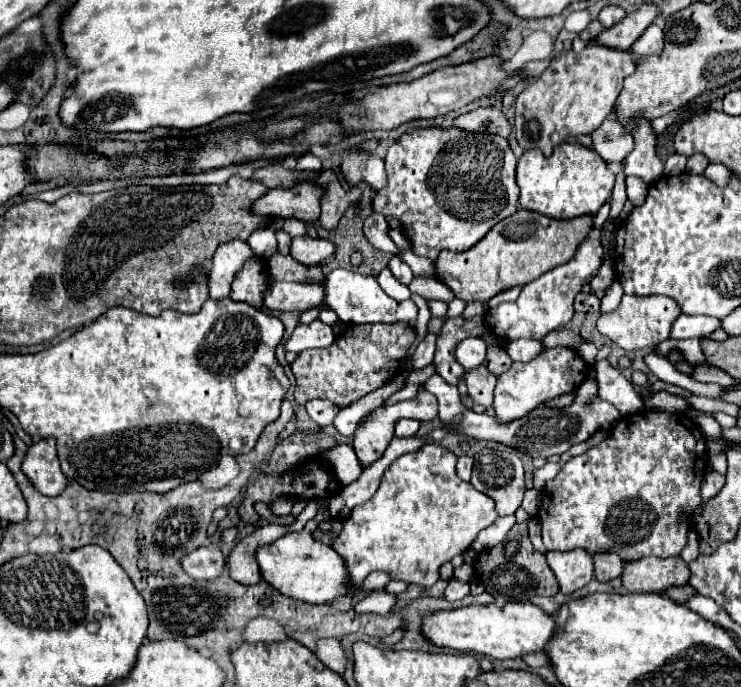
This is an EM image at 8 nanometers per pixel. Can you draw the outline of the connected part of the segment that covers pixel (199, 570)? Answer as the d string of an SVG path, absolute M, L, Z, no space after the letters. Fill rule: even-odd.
M215 545L199 547L183 557L183 569L193 579L211 581L211 579L217 579L225 571L225 555Z

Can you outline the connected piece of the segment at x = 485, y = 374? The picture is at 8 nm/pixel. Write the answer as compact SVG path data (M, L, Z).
M477 367L473 371L467 371L463 379L467 385L469 397L475 403L481 403L485 407L489 407L493 403L493 391L491 389L495 387L495 381L497 381L497 377L493 373L489 373L485 367Z

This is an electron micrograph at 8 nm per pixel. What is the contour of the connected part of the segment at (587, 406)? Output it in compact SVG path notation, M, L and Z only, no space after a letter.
M595 377L585 379L585 383L577 389L575 401L573 405L565 407L565 409L551 409L551 407L537 407L537 411L531 411L529 415L525 415L525 419L515 419L513 423L497 423L497 419L489 417L489 415L479 415L473 411L463 411L463 421L457 426L439 427L433 430L429 437L433 442L439 443L448 431L460 433L464 437L475 437L475 439L485 439L485 441L499 441L505 443L509 447L519 449L521 453L527 453L531 457L551 457L551 455L563 455L567 453L575 443L583 443L587 441L593 433L601 431L601 429L609 429L613 425L613 407L603 401L597 395L599 387Z

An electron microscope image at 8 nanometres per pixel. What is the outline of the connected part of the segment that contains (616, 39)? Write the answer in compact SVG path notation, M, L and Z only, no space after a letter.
M643 5L635 13L629 13L621 23L603 29L603 33L595 39L595 43L601 43L603 47L629 51L631 45L637 41L637 37L655 21L655 17L657 9L653 5Z

